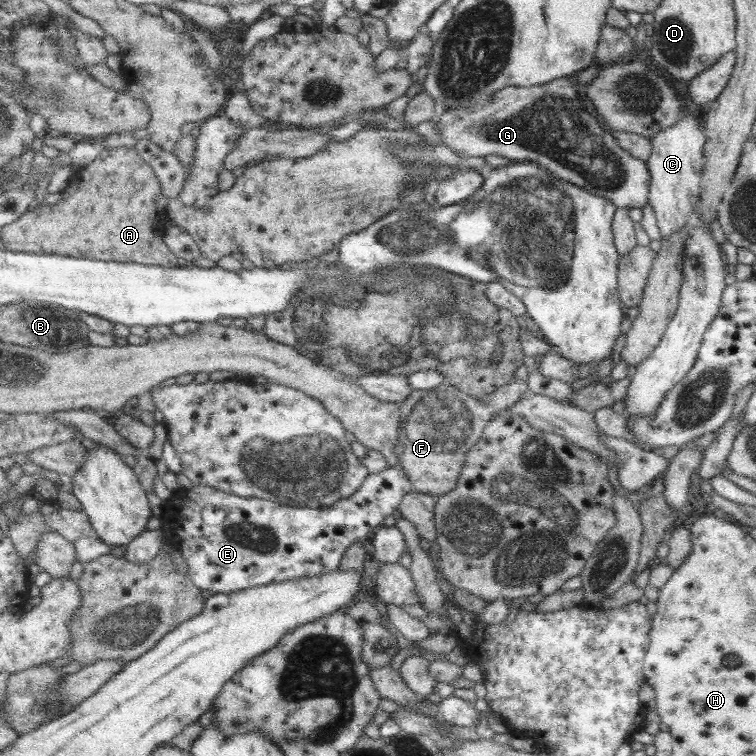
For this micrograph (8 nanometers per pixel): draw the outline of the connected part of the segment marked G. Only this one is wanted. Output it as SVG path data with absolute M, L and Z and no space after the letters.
M557 78L555 80L546 82L544 85L537 86L506 86L505 90L499 90L494 94L494 99L491 102L484 102L484 104L474 104L474 106L461 106L458 108L443 108L439 109L438 115L435 118L437 123L437 132L439 132L439 138L441 138L441 144L449 146L455 153L463 154L467 157L485 157L487 155L496 155L501 158L509 158L511 162L514 160L531 160L537 162L541 168L546 169L551 175L557 179L561 179L567 183L579 186L582 190L592 193L597 197L607 199L615 208L638 208L648 205L648 186L650 185L649 172L645 164L624 152L613 140L611 134L605 130L601 130L601 126L597 124L597 120L585 112L579 96L577 96L577 90L575 86L571 84L572 78Z

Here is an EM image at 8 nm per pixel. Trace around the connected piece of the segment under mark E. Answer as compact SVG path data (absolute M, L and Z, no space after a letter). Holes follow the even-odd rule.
M401 466L387 467L378 473L369 473L361 488L352 497L343 498L333 506L309 508L281 506L271 500L242 497L217 487L192 484L189 489L178 489L172 497L162 503L163 532L167 544L178 549L188 565L187 576L198 587L214 593L232 593L252 589L256 586L295 580L309 576L323 576L337 570L348 548L363 538L371 538L372 533L383 524L385 518L398 513L402 498L415 490L407 471ZM210 504L227 513L219 525L207 525L203 520L203 508Z

